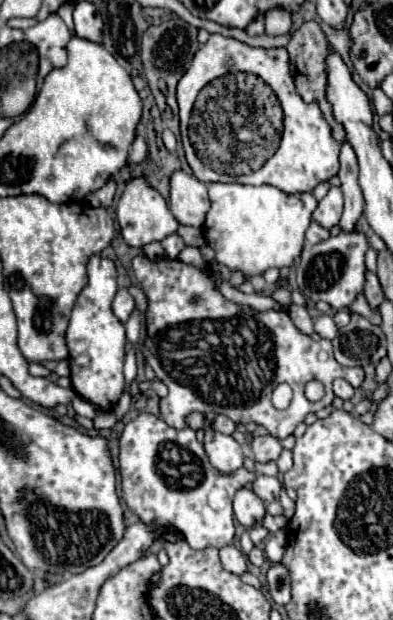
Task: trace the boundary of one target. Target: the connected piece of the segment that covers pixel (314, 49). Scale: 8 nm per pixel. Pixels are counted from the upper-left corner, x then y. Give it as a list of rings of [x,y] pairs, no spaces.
[[[304,23],[290,39],[290,43],[286,45],[288,53],[290,53],[290,75],[294,77],[294,83],[296,83],[296,89],[298,89],[298,95],[306,101],[306,103],[312,103],[312,101],[318,101],[320,107],[322,107],[322,113],[326,115],[326,119],[330,121],[332,129],[334,129],[334,137],[342,143],[346,133],[344,129],[334,121],[332,113],[330,113],[330,103],[326,101],[326,73],[324,73],[324,57],[328,53],[328,43],[324,39],[324,33],[322,29],[318,27],[318,23]]]

